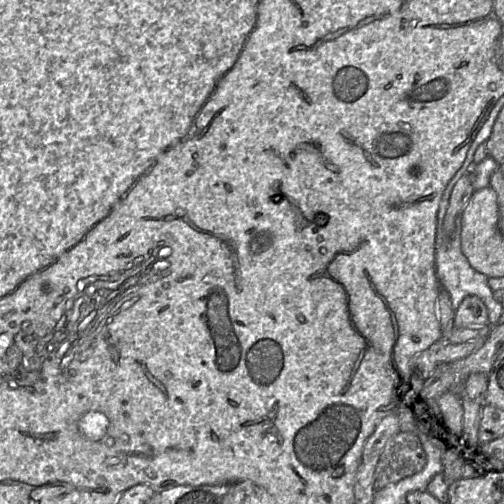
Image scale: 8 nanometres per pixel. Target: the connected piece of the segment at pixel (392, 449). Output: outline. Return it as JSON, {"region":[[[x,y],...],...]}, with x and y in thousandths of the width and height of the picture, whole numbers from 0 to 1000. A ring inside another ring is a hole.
{"region":[[[790,857],[764,883],[740,940],[740,968],[758,972],[776,958],[833,937],[845,903],[825,859]]]}

